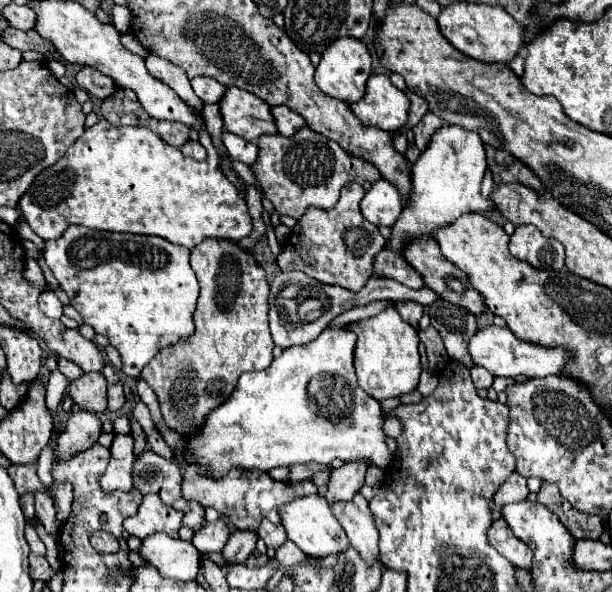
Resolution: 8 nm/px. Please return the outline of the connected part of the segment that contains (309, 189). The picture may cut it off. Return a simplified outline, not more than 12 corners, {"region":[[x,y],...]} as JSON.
{"region":[[302,127],[262,135],[250,165],[274,211],[330,209],[380,173]]}

